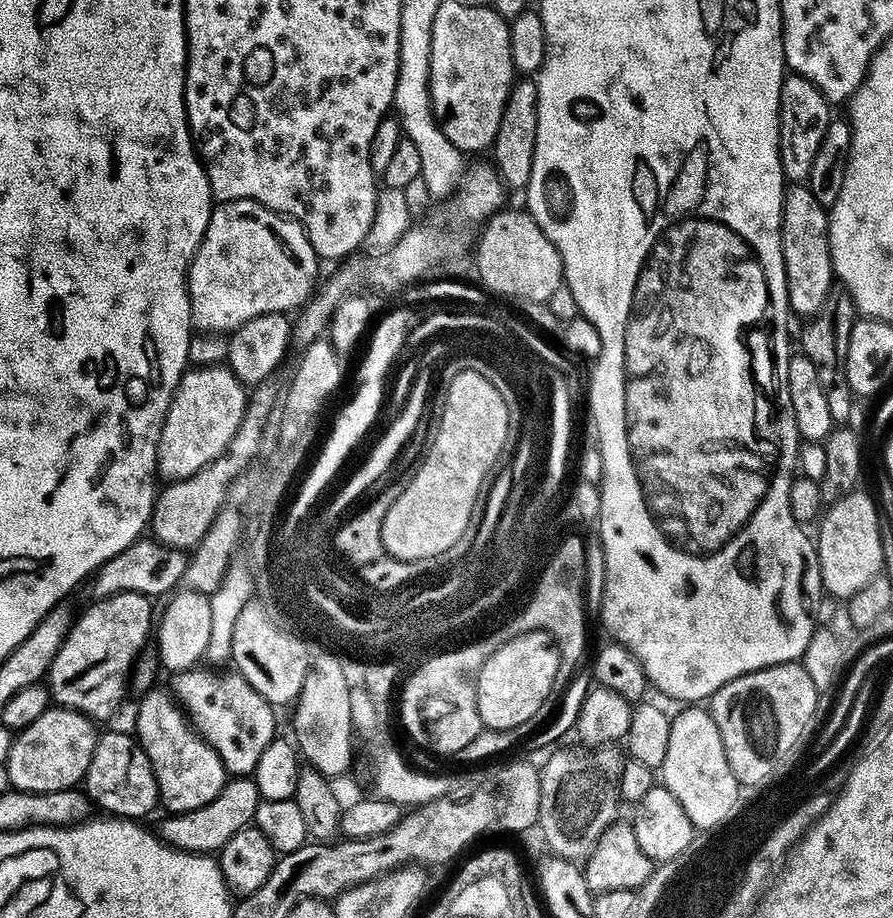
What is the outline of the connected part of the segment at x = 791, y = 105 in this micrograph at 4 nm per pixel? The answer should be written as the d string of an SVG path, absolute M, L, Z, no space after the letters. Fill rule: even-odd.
M795 74L785 75L780 99L780 161L789 185L800 186L811 178L818 150L822 150L826 130L830 130L834 119L832 112L833 105L809 80Z

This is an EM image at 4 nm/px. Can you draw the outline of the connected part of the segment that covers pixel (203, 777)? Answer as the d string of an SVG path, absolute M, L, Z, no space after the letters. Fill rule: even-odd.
M152 690L141 699L144 701L141 702L140 713L136 716L137 733L135 732L135 735L138 737L140 747L144 749L144 753L148 755L148 760L155 769L161 805L165 809L168 807L167 811L172 814L193 812L220 797L224 785L230 779L230 773L225 770L222 758L218 758L216 751L196 735L179 703L167 691L164 691L165 693L158 691Z

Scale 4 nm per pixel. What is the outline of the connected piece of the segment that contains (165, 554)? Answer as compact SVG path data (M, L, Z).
M141 538L134 546L122 550L118 558L110 558L110 562L103 564L91 577L93 601L108 600L123 592L142 594L149 598L156 596L167 597L181 587L184 574L188 569L189 557L181 549L166 548L152 538Z

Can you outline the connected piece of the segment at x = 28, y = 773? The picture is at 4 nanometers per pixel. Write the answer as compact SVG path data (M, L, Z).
M49 707L24 732L13 739L8 755L9 785L17 792L52 794L79 789L88 777L98 739L97 725L69 708Z

